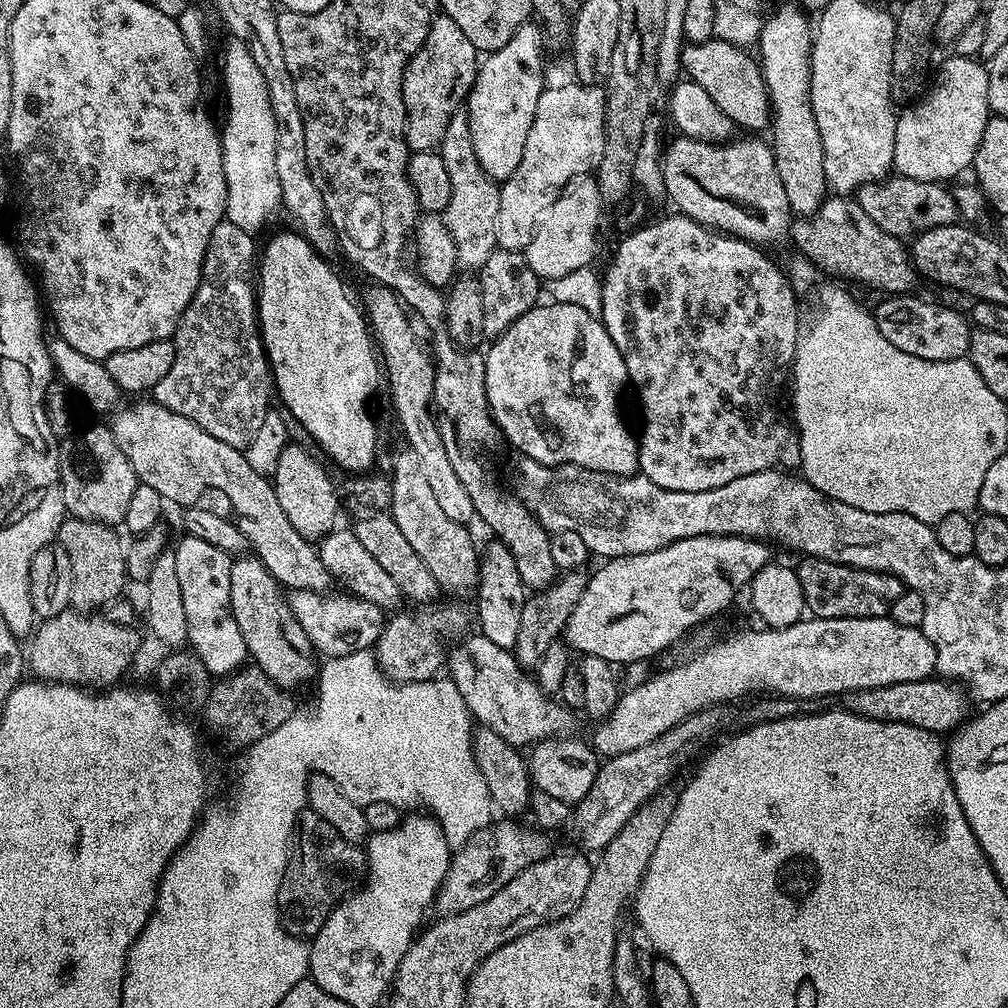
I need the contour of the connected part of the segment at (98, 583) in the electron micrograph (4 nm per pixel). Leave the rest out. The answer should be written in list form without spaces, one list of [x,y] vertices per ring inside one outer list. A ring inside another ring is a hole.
[[[66,518],[56,531],[55,539],[70,558],[70,605],[77,612],[95,612],[103,604],[125,595],[124,583],[129,583],[125,562],[125,545],[115,527],[93,520]]]

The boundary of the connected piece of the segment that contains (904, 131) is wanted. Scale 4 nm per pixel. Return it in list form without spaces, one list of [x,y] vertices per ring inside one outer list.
[[[949,55],[949,60],[940,64],[940,73],[935,73],[934,83],[925,91],[919,100],[907,105],[897,115],[894,130],[895,171],[902,176],[918,178],[922,182],[935,185],[936,180],[955,181],[959,172],[973,167],[976,151],[982,142],[982,134],[990,119],[988,107],[988,69],[979,59],[971,56]]]

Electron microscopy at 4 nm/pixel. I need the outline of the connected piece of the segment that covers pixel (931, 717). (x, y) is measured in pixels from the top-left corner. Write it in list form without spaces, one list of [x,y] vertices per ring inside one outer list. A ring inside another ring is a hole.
[[[944,678],[898,682],[894,686],[873,688],[870,699],[872,699],[870,715],[873,720],[889,720],[899,724],[909,724],[937,734],[948,734],[959,729],[970,716],[970,711],[968,712],[969,693],[963,687]]]

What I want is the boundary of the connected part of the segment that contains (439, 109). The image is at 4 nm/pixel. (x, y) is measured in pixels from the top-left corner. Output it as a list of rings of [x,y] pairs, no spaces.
[[[445,14],[432,20],[426,42],[412,55],[404,72],[402,94],[406,106],[406,138],[412,152],[430,152],[439,149],[446,138],[450,118],[467,101],[468,93],[476,83],[478,53],[474,42],[466,38],[458,22]]]

